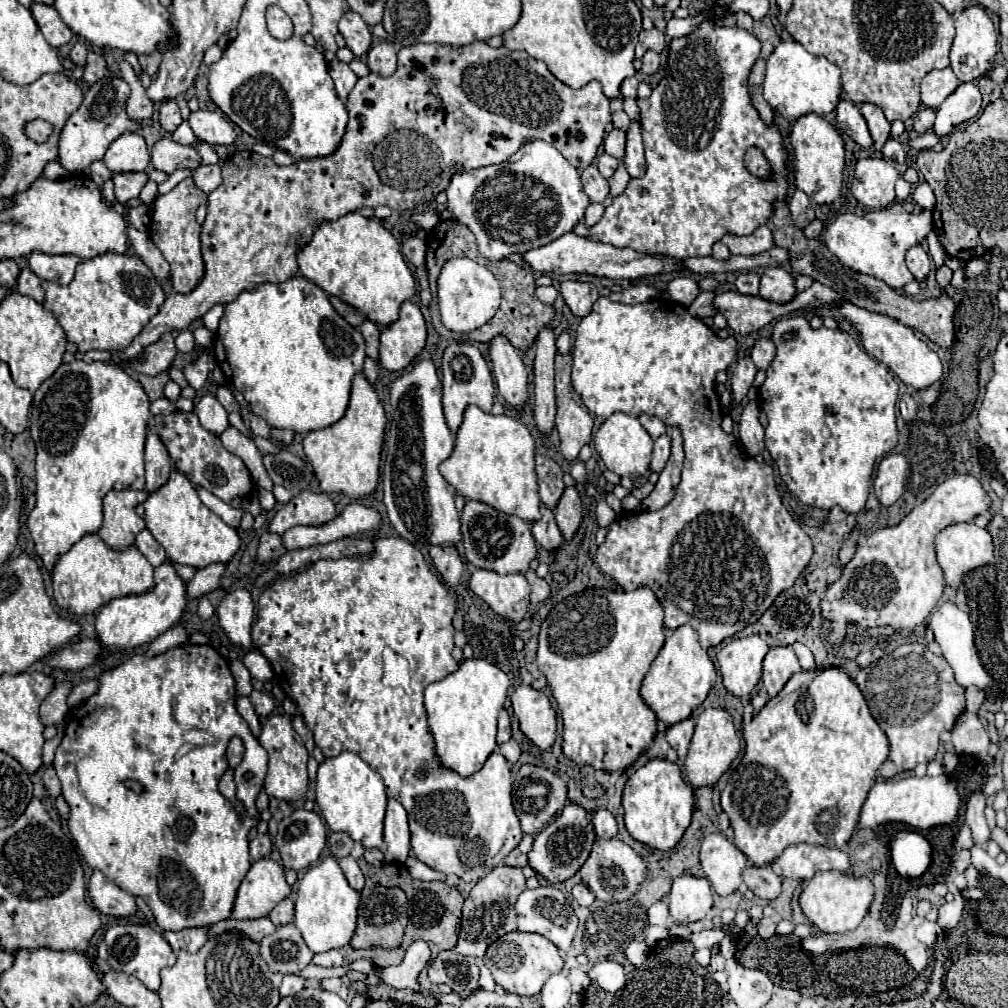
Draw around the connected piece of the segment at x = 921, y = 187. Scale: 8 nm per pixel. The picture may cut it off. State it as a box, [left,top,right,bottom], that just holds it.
[912,181,934,209]

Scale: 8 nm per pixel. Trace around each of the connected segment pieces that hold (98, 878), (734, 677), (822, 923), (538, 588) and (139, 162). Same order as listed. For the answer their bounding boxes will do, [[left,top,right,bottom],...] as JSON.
[[88,871,136,917],[718,635,768,697],[800,871,874,933],[526,569,550,605],[102,133,150,173]]

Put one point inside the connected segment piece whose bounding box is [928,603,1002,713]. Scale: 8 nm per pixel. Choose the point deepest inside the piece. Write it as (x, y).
(953, 630)

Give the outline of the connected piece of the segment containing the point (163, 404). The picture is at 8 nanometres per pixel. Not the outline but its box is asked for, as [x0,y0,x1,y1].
[150,397,176,415]

